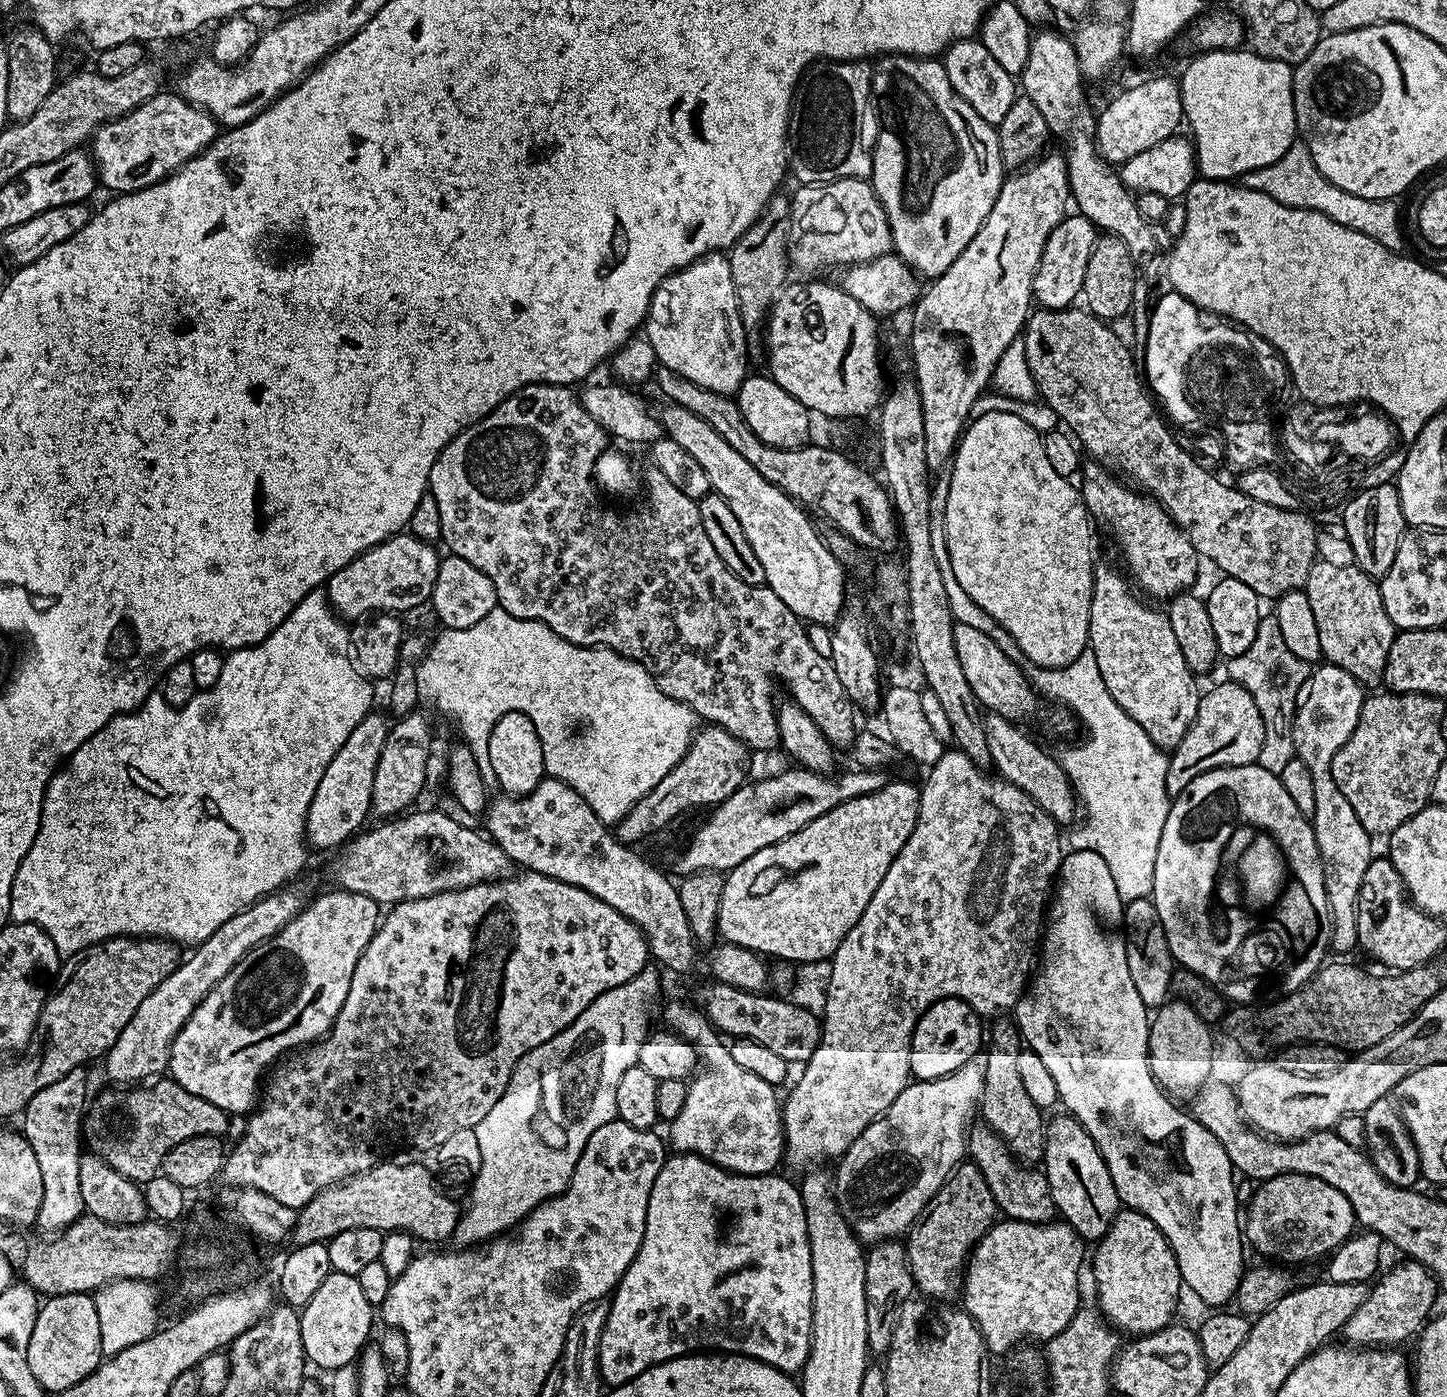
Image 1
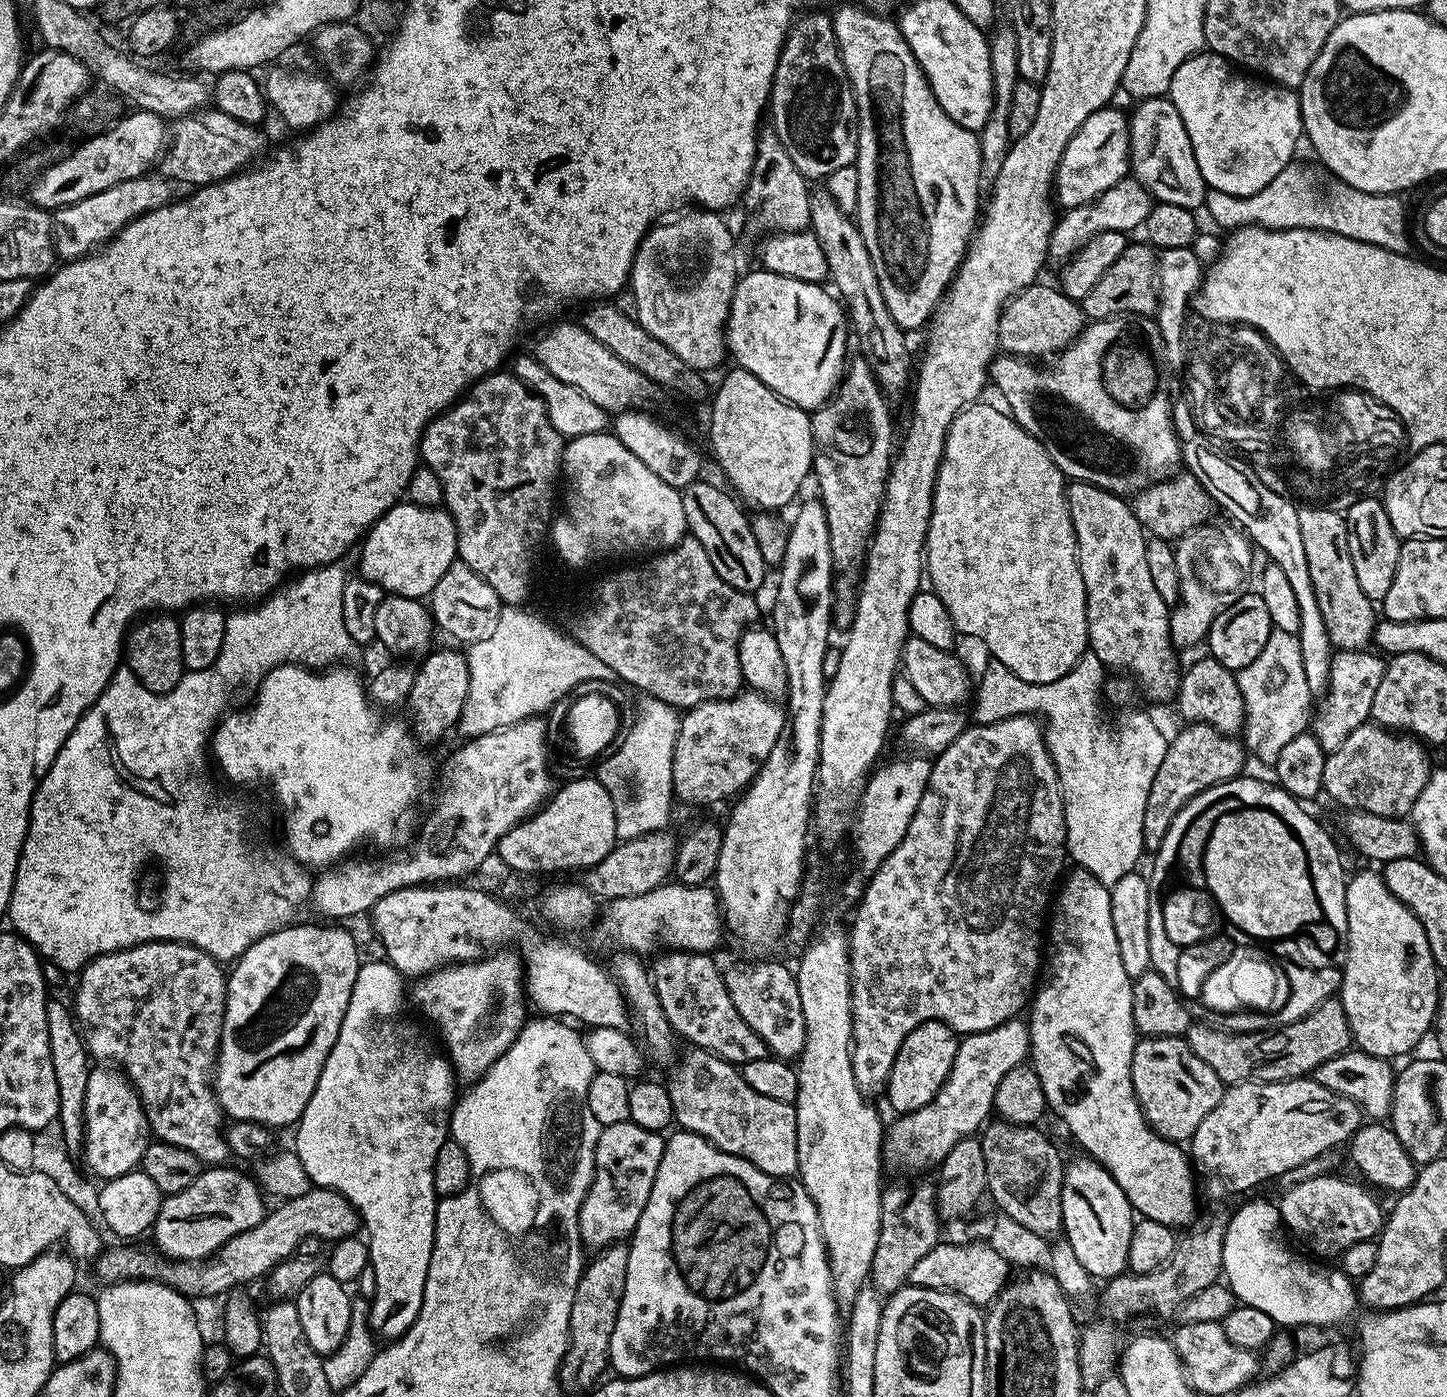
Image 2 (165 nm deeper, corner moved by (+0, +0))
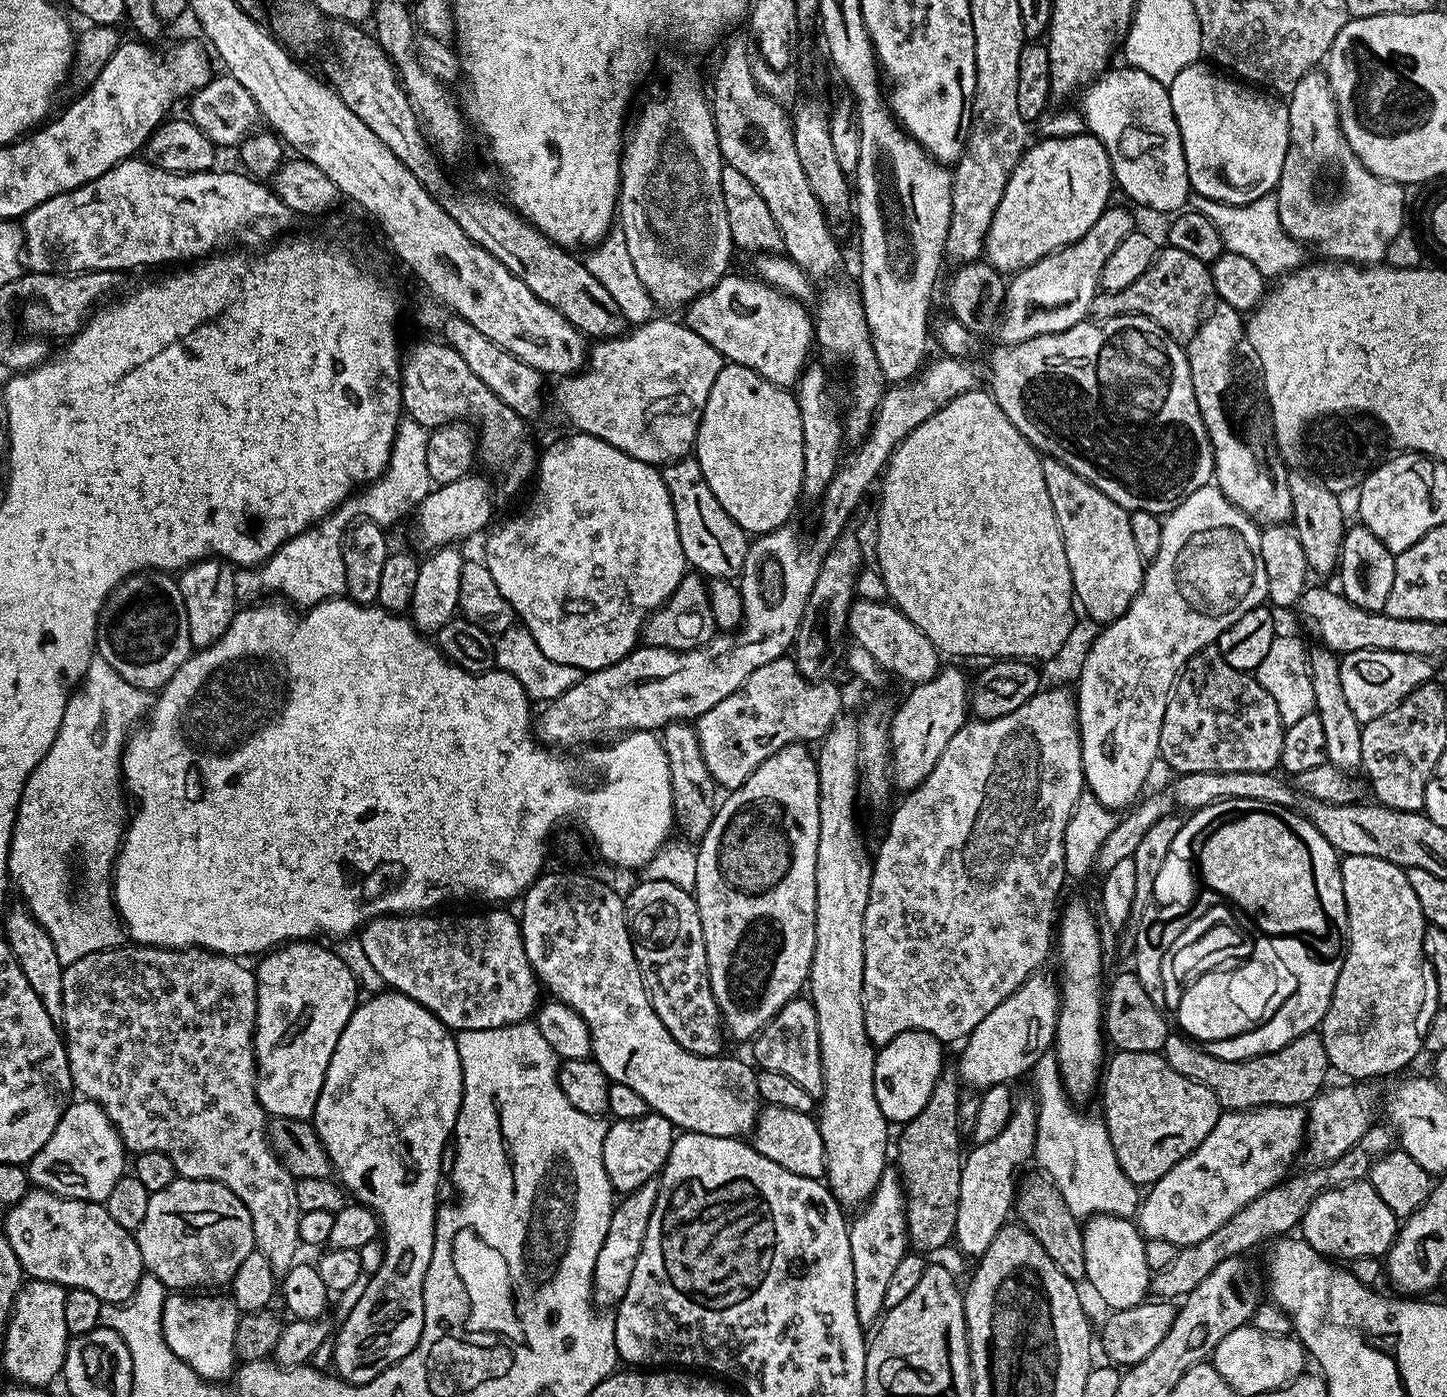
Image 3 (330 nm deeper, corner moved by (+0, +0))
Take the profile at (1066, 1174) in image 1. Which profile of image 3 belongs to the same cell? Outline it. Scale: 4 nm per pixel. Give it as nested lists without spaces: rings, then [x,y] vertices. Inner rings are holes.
[[[1090,1216],[1082,1228],[1086,1250],[1086,1280],[1109,1304],[1109,1309],[1144,1303],[1150,1292],[1150,1269],[1146,1262],[1146,1240],[1139,1227],[1126,1216]]]

